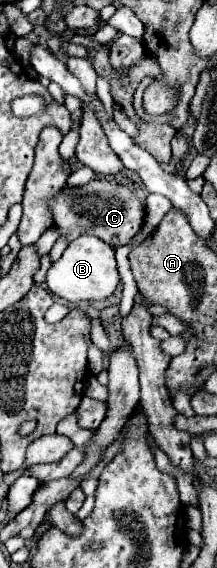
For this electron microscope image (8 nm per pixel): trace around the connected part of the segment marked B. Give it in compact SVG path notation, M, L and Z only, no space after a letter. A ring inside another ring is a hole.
M78 237L76 241L72 241L62 253L62 257L50 267L48 277L46 277L48 289L56 297L68 303L106 301L114 293L118 281L120 281L120 275L118 275L114 249L108 243L100 241L98 237Z

